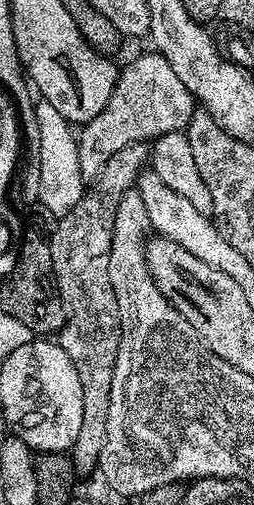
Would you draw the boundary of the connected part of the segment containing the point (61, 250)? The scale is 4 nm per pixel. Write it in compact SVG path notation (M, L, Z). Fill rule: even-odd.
M133 143L124 149L120 149L120 153L112 153L112 157L108 157L108 161L104 161L104 169L100 169L100 173L94 180L83 190L80 201L74 206L69 213L61 216L57 220L58 223L54 227L54 232L48 235L50 252L52 253L52 265L54 266L54 274L52 282L56 288L56 293L60 297L60 301L64 305L64 315L66 320L62 326L62 330L56 336L56 342L64 349L64 353L68 353L68 357L72 357L72 365L76 365L76 373L80 373L80 389L84 389L84 421L80 424L80 437L76 437L72 448L72 460L75 472L79 476L86 475L91 470L92 472L98 466L98 458L100 457L100 449L104 445L104 433L108 423L108 401L112 393L112 373L116 365L116 353L118 352L118 306L116 305L116 293L112 289L112 281L108 277L108 253L112 253L112 229L116 225L116 205L120 205L120 197L124 197L124 193L128 193L138 182L140 172L147 166L148 163L148 147L146 143Z

